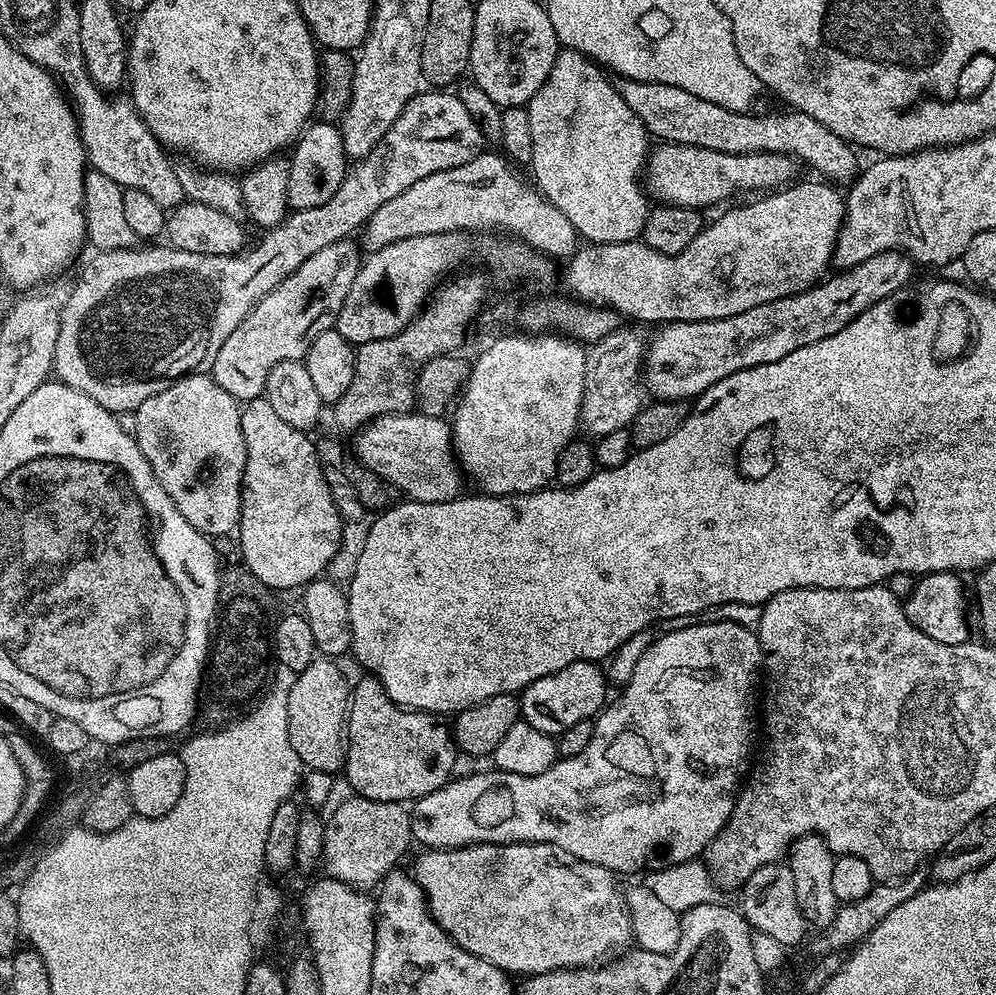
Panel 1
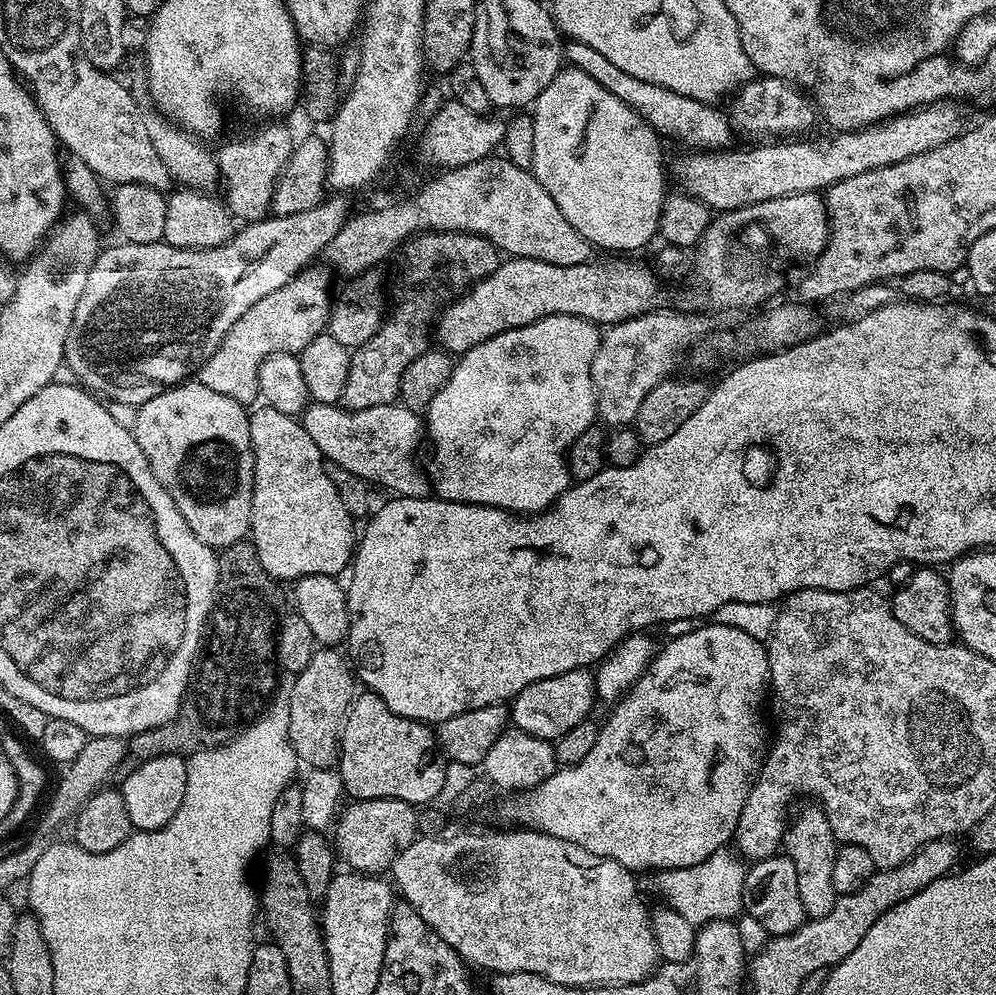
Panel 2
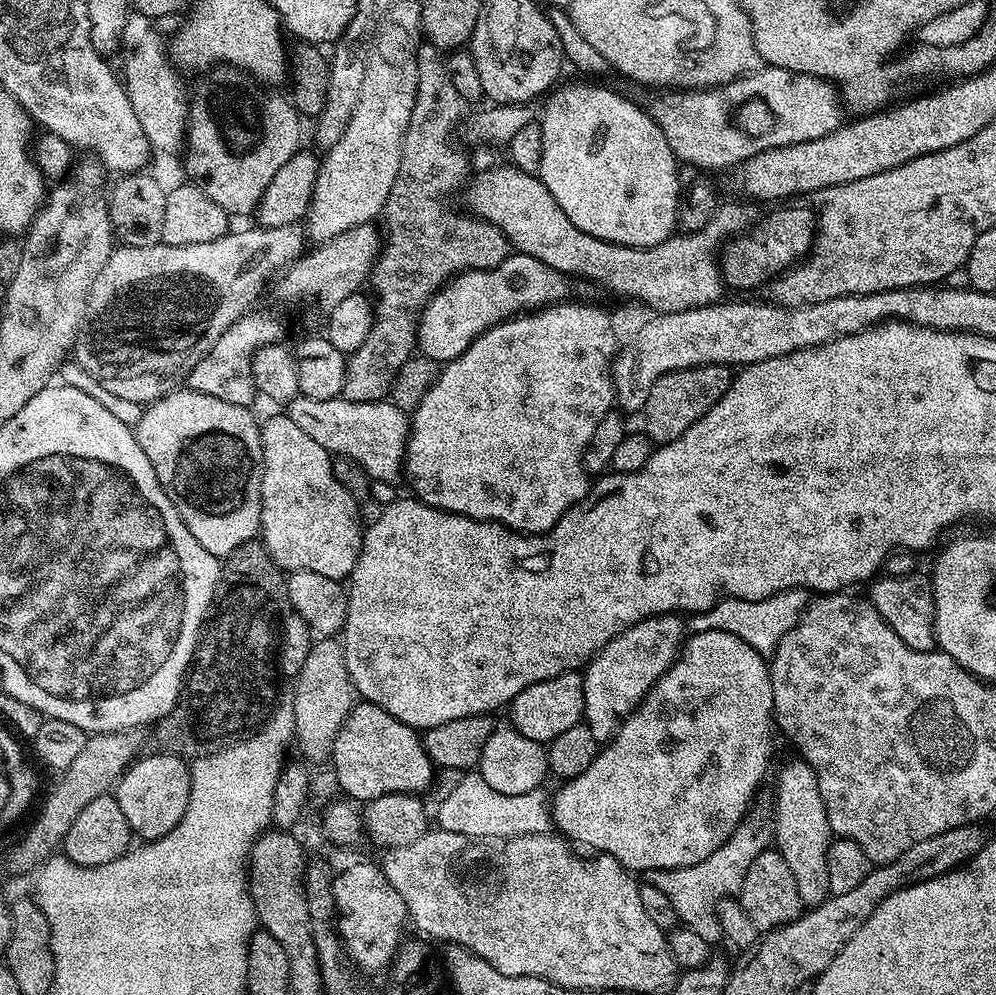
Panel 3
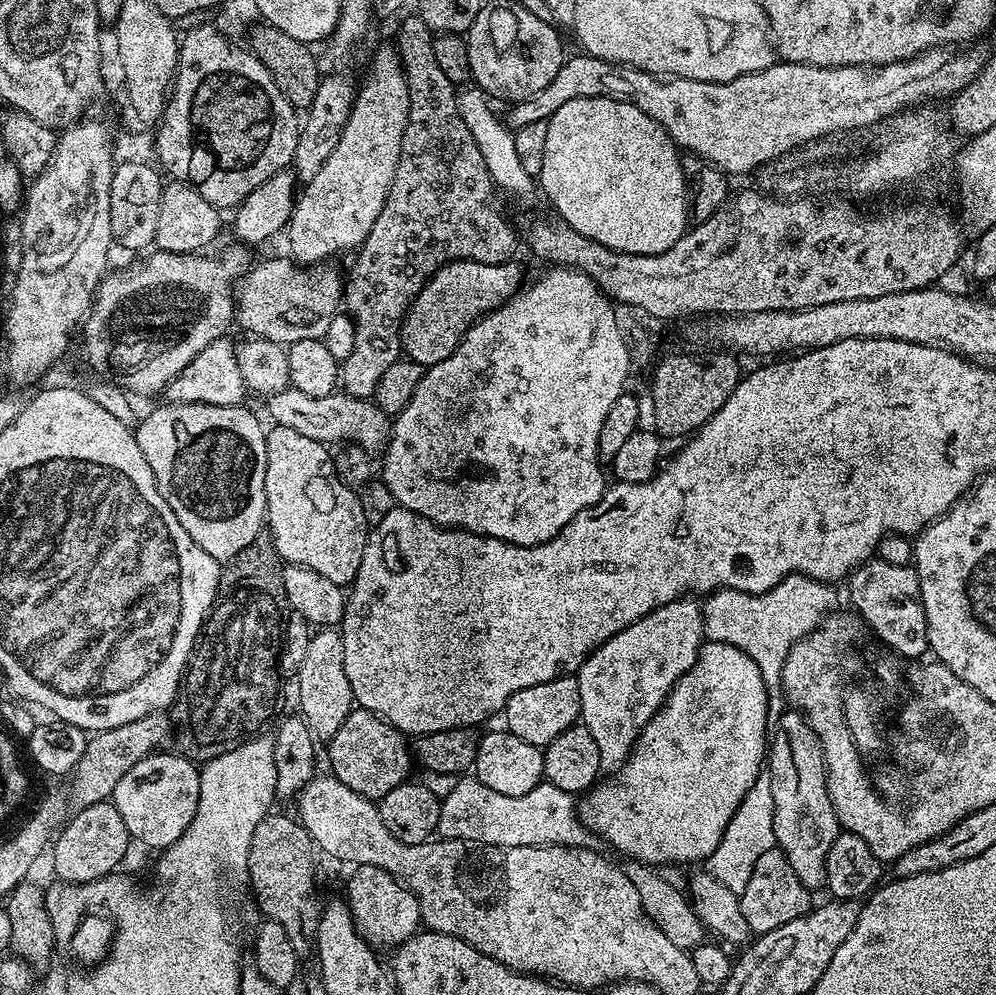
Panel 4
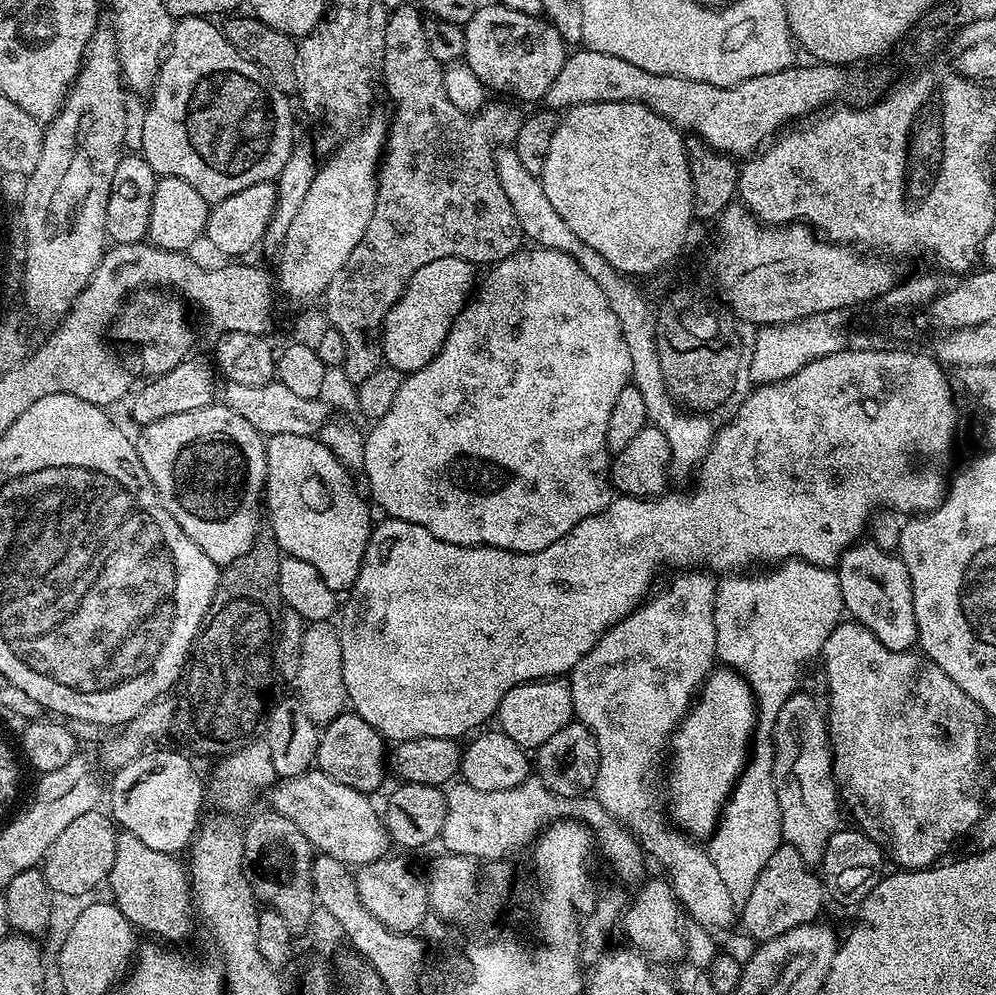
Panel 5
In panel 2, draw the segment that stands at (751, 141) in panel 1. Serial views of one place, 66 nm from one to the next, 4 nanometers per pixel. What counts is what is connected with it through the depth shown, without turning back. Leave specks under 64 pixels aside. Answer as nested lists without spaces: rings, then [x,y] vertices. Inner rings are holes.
[[[568,40],[564,44],[564,58],[571,67],[583,70],[594,78],[594,82],[606,86],[614,98],[622,98],[622,102],[626,102],[626,106],[638,113],[661,137],[681,140],[696,150],[724,150],[731,145],[728,143],[734,137],[734,129],[729,113],[719,112],[715,103],[683,96],[654,82],[642,82],[634,78],[634,74],[626,74],[626,70],[614,66],[614,62],[607,60],[598,50],[586,46],[586,42]]]

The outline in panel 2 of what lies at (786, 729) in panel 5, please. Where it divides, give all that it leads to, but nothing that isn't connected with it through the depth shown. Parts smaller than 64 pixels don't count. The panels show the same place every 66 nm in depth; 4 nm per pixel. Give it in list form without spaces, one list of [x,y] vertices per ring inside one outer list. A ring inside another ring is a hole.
[[[823,807],[804,808],[791,817],[784,833],[783,851],[794,862],[798,874],[798,895],[802,898],[805,917],[817,920],[826,918],[834,910],[838,893],[834,890],[834,858],[838,841]]]

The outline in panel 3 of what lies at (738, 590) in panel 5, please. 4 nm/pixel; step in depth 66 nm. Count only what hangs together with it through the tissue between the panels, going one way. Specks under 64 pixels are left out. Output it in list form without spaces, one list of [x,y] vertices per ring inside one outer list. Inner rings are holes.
[[[791,588],[765,600],[739,600],[730,596],[727,600],[719,600],[713,608],[695,613],[691,617],[690,628],[692,632],[706,630],[729,632],[742,638],[742,642],[754,646],[754,650],[762,654],[771,654],[775,652],[780,639],[800,621],[800,615],[807,608],[809,599],[809,593],[802,588]],[[748,818],[737,826],[734,834],[730,834],[726,842],[722,842],[722,846],[718,846],[718,850],[710,854],[710,858],[685,868],[659,868],[653,872],[646,872],[643,873],[642,880],[645,884],[657,887],[666,896],[668,906],[675,910],[677,919],[683,927],[694,930],[694,934],[702,934],[702,938],[706,938],[709,942],[716,942],[721,939],[720,923],[716,917],[716,909],[720,907],[720,901],[735,897],[739,893],[742,882],[746,882],[746,870],[750,870],[754,858],[758,858],[758,854],[765,851],[765,848],[764,836],[760,833],[759,826],[752,821],[752,818]]]

